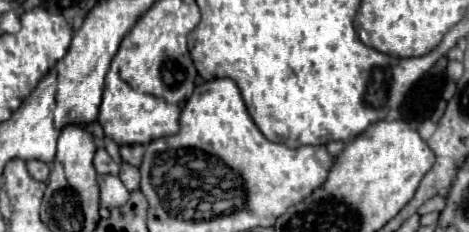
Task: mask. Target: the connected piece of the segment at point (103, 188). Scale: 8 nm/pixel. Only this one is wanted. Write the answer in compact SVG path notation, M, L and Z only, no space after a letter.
M112 174L98 176L98 184L100 184L100 206L102 208L118 208L128 202L130 192L126 190L126 186L122 184L118 176L112 176Z

